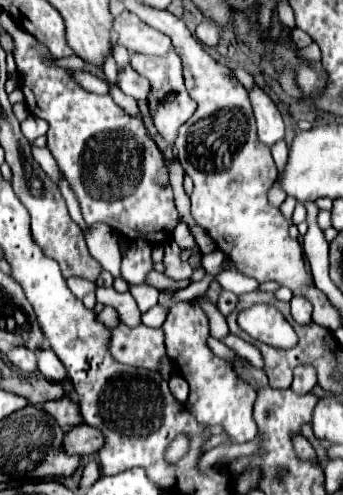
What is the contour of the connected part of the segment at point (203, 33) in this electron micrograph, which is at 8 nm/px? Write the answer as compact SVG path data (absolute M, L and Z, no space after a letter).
M203 20L196 27L195 35L205 46L215 46L219 42L219 26L215 26L211 20Z

